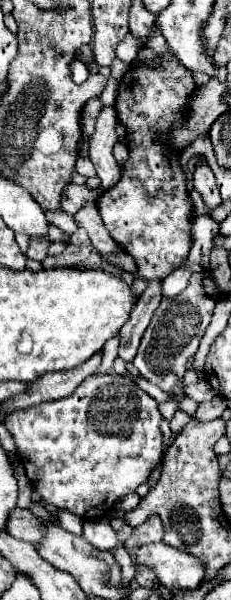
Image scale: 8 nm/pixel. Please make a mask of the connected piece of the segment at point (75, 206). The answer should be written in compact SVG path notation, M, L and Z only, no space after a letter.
M69 183L63 191L63 197L61 197L61 209L67 211L69 215L75 215L85 203L95 203L101 197L101 193L103 193L101 187L91 189L87 185Z

